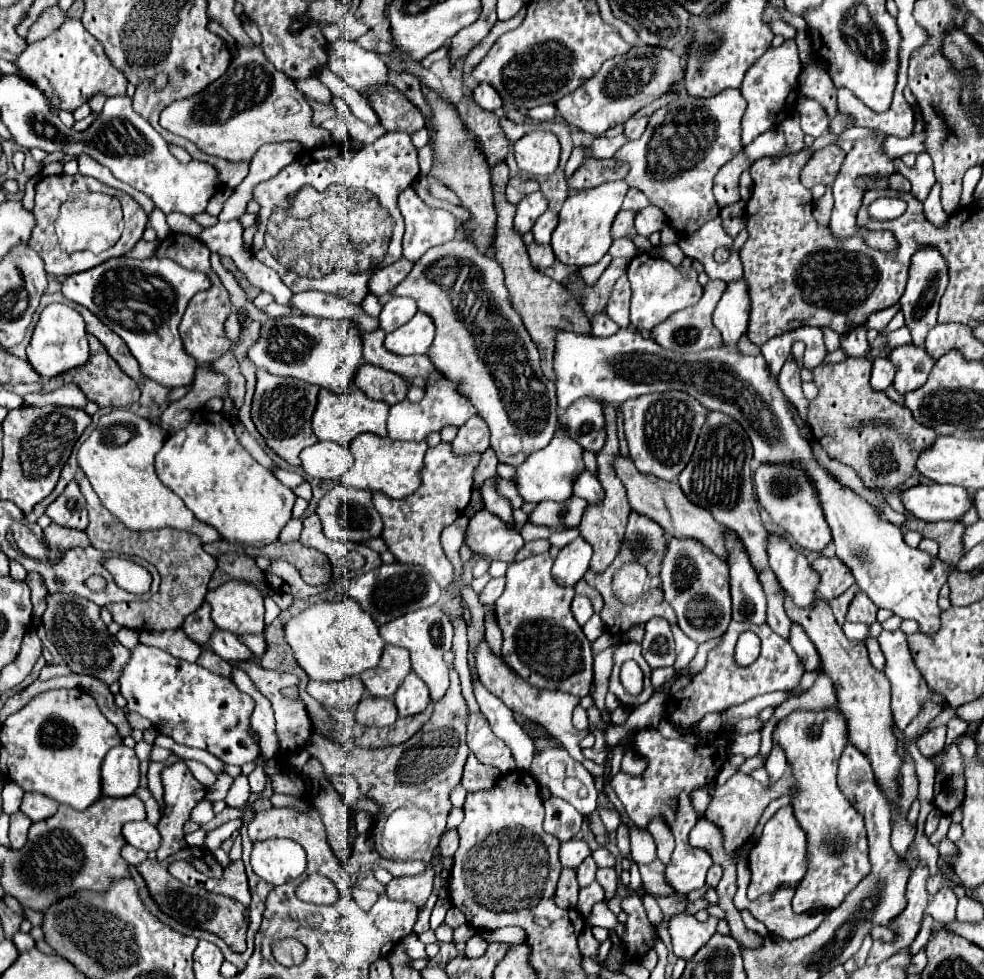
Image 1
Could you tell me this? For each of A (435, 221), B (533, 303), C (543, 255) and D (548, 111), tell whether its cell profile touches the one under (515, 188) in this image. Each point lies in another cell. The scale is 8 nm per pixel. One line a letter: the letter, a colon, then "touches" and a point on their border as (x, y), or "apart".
A: apart
B: touches (506, 196)
C: apart
D: apart

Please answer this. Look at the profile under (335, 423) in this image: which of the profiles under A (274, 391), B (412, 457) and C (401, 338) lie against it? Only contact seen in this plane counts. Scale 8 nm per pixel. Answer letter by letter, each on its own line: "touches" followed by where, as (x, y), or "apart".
A: touches (313, 415)
B: touches (366, 432)
C: apart

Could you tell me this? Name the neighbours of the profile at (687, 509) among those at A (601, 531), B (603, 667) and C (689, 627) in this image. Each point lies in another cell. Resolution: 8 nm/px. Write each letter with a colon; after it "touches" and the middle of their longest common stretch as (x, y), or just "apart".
A: touches (621, 481)
B: apart
C: touches (701, 544)

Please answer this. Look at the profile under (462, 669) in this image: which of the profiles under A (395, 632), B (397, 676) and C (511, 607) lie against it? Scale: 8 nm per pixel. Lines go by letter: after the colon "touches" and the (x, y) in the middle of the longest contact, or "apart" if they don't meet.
A: touches (453, 633)
B: apart
C: apart

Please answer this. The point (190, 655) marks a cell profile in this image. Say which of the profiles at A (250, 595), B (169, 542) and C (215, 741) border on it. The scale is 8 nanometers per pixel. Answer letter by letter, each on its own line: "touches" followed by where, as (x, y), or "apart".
A: apart
B: touches (161, 630)
C: touches (168, 652)

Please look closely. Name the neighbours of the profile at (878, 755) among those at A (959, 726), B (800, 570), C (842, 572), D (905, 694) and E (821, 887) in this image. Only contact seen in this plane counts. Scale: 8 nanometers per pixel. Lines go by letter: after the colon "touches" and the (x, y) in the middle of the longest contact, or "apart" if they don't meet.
A: apart
B: touches (798, 604)
C: touches (823, 598)
D: touches (890, 695)
E: touches (846, 724)

